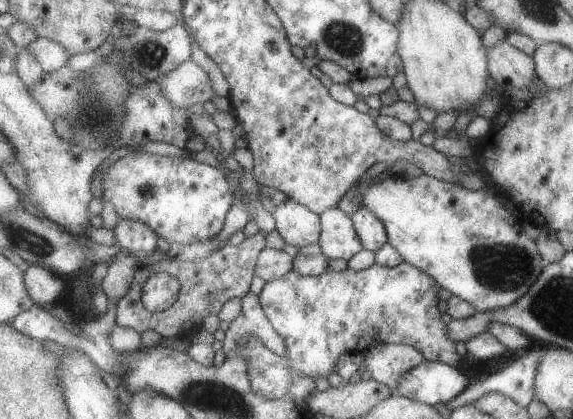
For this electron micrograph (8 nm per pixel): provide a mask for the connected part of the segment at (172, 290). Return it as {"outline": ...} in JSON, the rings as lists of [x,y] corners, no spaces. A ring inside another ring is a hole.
{"outline":[[[158,273],[149,278],[144,288],[144,301],[155,313],[165,312],[177,304],[181,296],[182,284],[171,274]]]}

